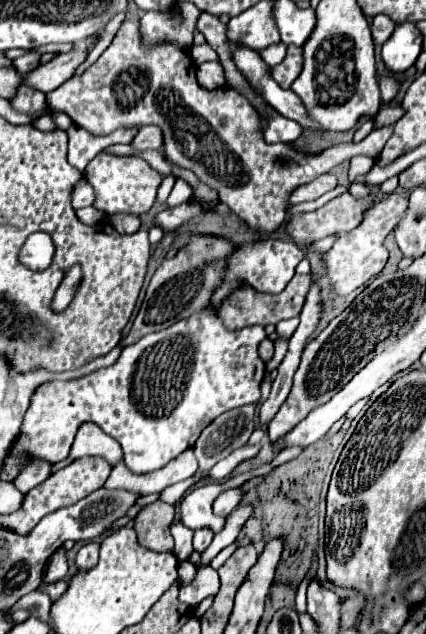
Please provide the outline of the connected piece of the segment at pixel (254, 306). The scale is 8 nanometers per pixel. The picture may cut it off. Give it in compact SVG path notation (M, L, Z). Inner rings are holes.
M308 273L295 274L293 279L289 281L289 285L285 287L285 291L279 295L265 295L265 293L253 291L251 287L243 287L243 289L235 291L229 299L225 299L225 303L219 309L219 315L221 315L227 329L241 329L247 325L271 325L271 323L279 323L289 317L297 317L301 313L303 303L305 303L310 284L311 275Z

